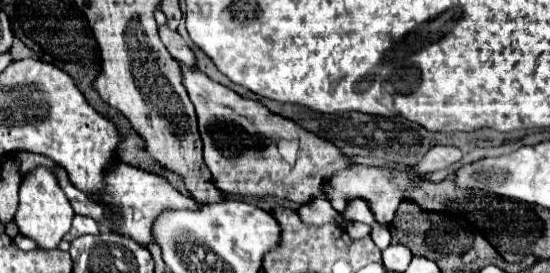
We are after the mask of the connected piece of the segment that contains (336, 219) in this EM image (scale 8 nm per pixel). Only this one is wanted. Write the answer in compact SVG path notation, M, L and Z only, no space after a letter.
M312 200L306 206L298 208L298 218L304 224L312 224L312 226L324 226L324 224L332 224L332 226L346 226L346 218L336 212L332 208L332 204L328 200Z

